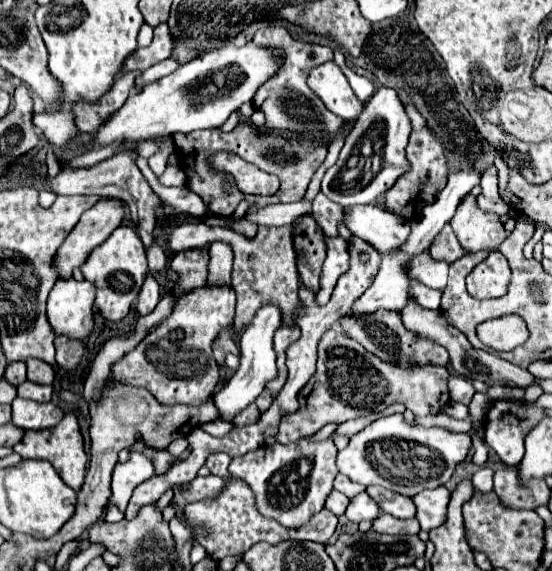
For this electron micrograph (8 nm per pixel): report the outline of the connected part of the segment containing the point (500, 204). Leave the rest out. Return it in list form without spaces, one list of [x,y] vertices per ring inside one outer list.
[[[494,165],[482,177],[482,195],[478,197],[478,207],[500,215],[510,213],[510,205],[504,203],[498,195],[498,169]]]

